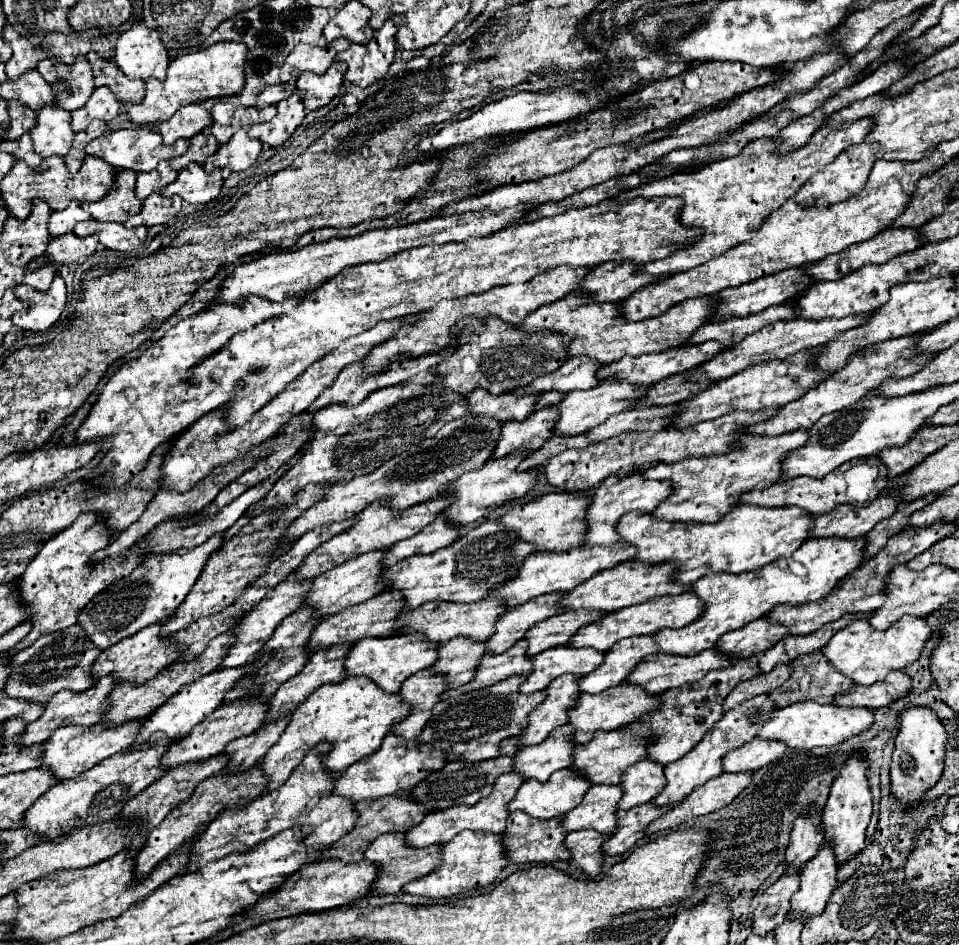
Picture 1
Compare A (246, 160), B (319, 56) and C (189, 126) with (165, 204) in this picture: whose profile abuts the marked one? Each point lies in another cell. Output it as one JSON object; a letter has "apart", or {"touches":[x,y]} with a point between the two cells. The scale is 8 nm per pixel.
{"A":"apart","B":"apart","C":"apart"}

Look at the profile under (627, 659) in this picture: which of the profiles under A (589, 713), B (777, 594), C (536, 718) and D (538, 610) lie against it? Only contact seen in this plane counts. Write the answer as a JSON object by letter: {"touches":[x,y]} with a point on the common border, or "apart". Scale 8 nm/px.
{"A":{"touches":[604,689]},"B":{"touches":[656,642]},"C":{"touches":[579,686]},"D":"apart"}

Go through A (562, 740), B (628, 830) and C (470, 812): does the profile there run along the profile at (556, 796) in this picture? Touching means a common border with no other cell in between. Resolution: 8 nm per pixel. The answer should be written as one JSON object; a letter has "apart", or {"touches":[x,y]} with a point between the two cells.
{"A":{"touches":[549,776]},"B":"apart","C":{"touches":[514,797]}}

